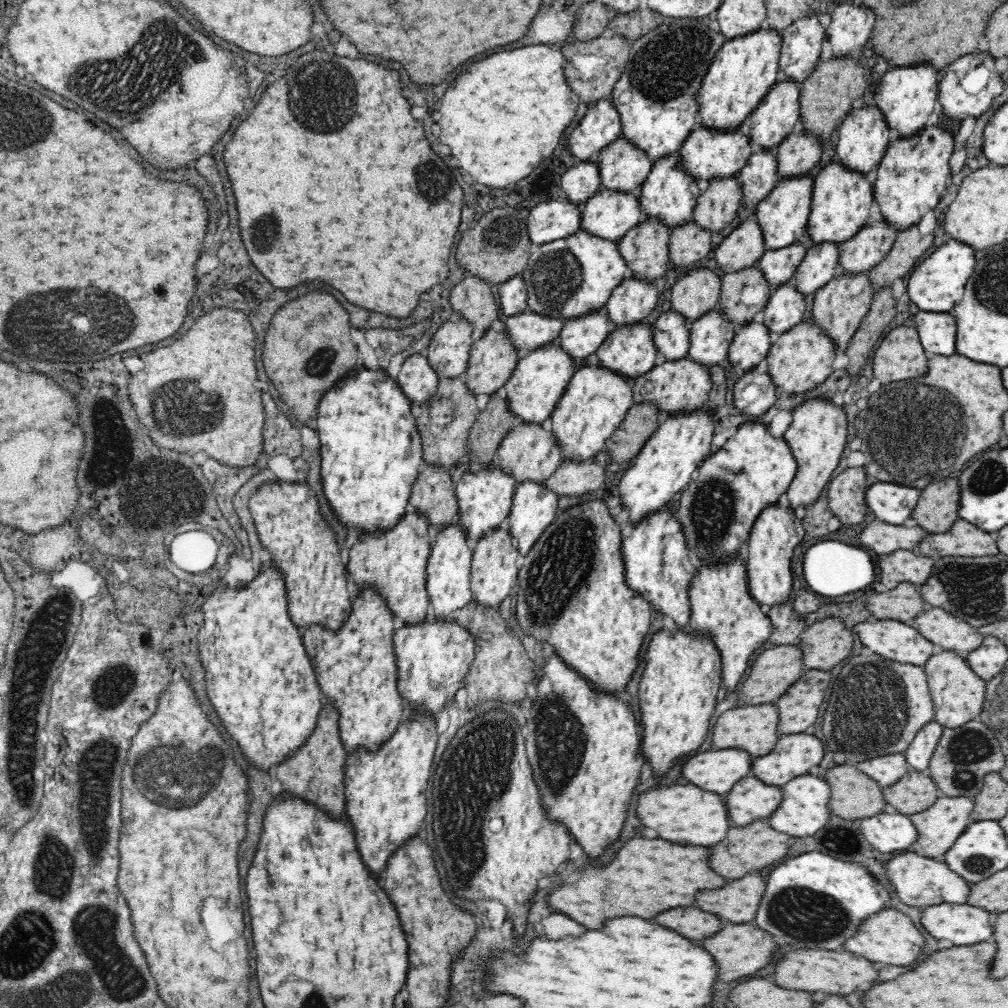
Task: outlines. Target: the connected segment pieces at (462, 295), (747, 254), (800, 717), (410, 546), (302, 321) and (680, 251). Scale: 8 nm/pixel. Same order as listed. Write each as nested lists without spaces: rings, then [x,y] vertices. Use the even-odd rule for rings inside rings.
[[[465,275],[451,290],[449,301],[454,316],[472,325],[473,343],[480,340],[488,329],[498,325],[499,307],[494,303],[490,285],[474,276]]]
[[[756,216],[749,217],[714,249],[714,267],[721,274],[756,266],[767,251]]]
[[[812,670],[802,676],[788,692],[778,700],[780,708],[780,732],[796,734],[806,732],[816,724],[820,716],[820,704],[826,696],[830,674],[822,670]]]
[[[424,516],[402,517],[393,529],[375,535],[360,535],[349,542],[346,572],[355,585],[356,598],[362,591],[372,589],[388,605],[396,627],[417,625],[428,618],[429,598],[426,592],[427,562],[430,556],[428,519]]]
[[[324,292],[306,294],[284,304],[270,322],[262,360],[268,383],[274,385],[290,413],[310,428],[317,409],[328,390],[355,370],[357,348],[350,338],[348,312],[338,300]]]
[[[690,220],[671,230],[668,244],[669,260],[674,263],[674,268],[686,274],[694,264],[697,265],[702,258],[708,256],[712,248],[710,240],[712,233],[700,229]]]

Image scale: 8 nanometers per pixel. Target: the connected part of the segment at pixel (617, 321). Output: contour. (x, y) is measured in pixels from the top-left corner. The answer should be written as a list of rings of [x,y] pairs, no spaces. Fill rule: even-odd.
[[[630,277],[612,291],[604,310],[614,329],[632,327],[650,316],[656,308],[656,300],[658,292],[653,285]]]

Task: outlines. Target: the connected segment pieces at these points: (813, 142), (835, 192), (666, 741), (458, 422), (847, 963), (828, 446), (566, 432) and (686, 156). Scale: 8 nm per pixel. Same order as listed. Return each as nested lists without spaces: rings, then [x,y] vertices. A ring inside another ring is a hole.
[[[804,131],[797,136],[793,133],[788,135],[776,150],[779,181],[810,175],[820,160],[822,150],[820,141]]]
[[[832,162],[814,178],[810,216],[807,222],[807,233],[815,245],[822,243],[840,243],[850,240],[866,227],[870,206],[872,206],[872,184],[864,175],[849,171],[841,164]]]
[[[665,628],[652,636],[645,659],[646,667],[638,688],[640,751],[645,762],[650,765],[652,776],[662,778],[674,765],[684,763],[688,754],[693,756],[708,736],[709,720],[717,705],[716,694],[721,682],[720,653],[717,652],[712,639],[704,635],[692,637],[682,629],[678,629],[677,634],[672,634]]]
[[[460,376],[456,380],[439,380],[438,392],[436,392],[436,402],[446,398],[452,402],[452,418],[448,424],[444,426],[428,425],[428,418],[426,420],[418,421],[417,430],[421,437],[422,454],[424,465],[434,465],[434,467],[444,467],[450,469],[451,466],[460,464],[459,460],[465,456],[467,451],[467,444],[471,434],[472,426],[479,415],[479,407],[482,404],[475,396],[473,396],[466,387],[466,376]]]
[[[797,949],[784,954],[776,962],[776,974],[771,979],[782,988],[793,991],[828,992],[828,994],[852,994],[864,984],[872,984],[878,980],[876,968],[872,962],[864,960],[864,956],[856,956],[850,952],[836,952],[833,950]]]
[[[823,397],[810,400],[793,410],[790,428],[784,436],[797,462],[797,473],[790,483],[784,499],[788,509],[813,506],[820,493],[832,478],[832,472],[841,464],[841,456],[847,445],[848,423],[842,407],[838,408]]]
[[[600,365],[592,368],[577,367],[548,422],[563,460],[570,459],[580,463],[592,461],[619,428],[632,405],[633,393],[627,380],[608,369],[600,368]]]
[[[697,126],[688,138],[683,142],[679,150],[681,168],[688,177],[696,179],[696,182],[705,189],[714,179],[727,179],[738,176],[742,168],[746,166],[747,160],[754,152],[746,130],[746,126],[740,126],[732,132],[720,132],[708,129],[704,126]]]

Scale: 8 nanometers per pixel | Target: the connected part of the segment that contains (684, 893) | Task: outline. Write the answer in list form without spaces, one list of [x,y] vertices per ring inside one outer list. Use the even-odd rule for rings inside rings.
[[[632,838],[620,848],[612,862],[594,868],[592,864],[580,874],[576,884],[564,884],[548,896],[552,908],[562,910],[590,930],[600,930],[606,920],[620,916],[654,918],[664,910],[692,906],[698,890],[722,888],[726,880],[708,866],[708,848],[680,846],[668,840]]]

